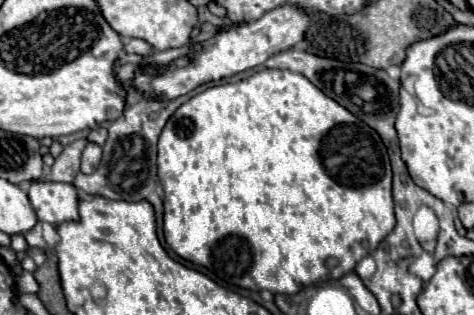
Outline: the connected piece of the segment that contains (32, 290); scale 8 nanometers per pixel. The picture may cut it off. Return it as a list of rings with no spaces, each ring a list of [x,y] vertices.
[[[21,274],[19,290],[21,290],[21,292],[27,292],[27,294],[37,294],[37,292],[39,292],[39,284],[37,284],[37,280],[33,278],[33,274]]]

